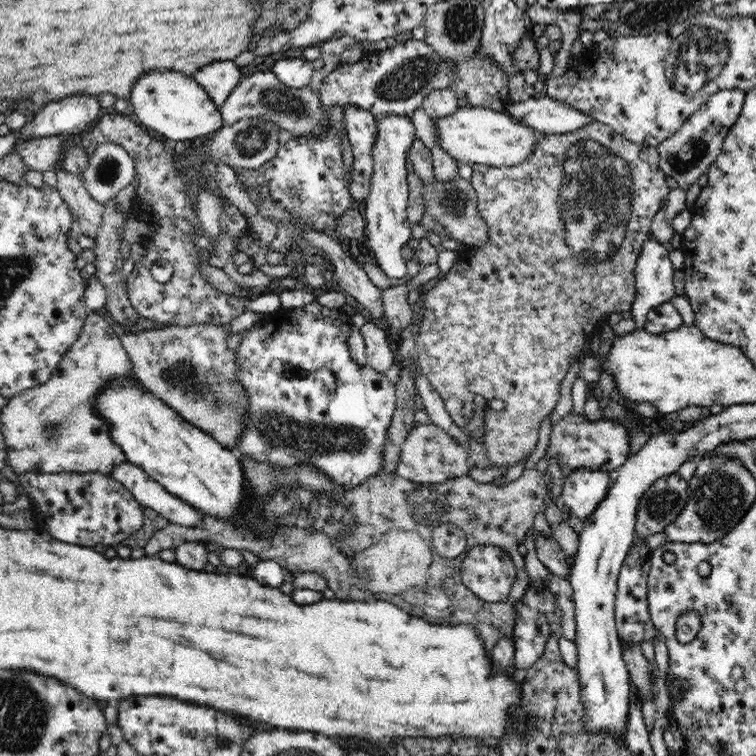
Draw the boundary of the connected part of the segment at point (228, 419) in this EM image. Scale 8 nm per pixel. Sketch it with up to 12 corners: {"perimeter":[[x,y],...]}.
{"perimeter":[[226,327],[119,337],[148,391],[227,449],[248,399]]}

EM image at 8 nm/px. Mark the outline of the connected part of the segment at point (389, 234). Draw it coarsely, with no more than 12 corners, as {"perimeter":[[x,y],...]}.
{"perimeter":[[409,116],[375,117],[365,239],[390,279],[408,275]]}

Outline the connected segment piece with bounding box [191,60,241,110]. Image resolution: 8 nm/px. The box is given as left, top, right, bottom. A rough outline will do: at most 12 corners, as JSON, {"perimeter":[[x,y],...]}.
{"perimeter":[[234,61],[199,68],[191,77],[220,110],[241,81]]}

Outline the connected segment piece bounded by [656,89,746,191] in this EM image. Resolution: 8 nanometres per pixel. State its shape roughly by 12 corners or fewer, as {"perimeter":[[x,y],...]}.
{"perimeter":[[746,92],[713,94],[658,145],[659,166],[688,188],[722,153]]}

